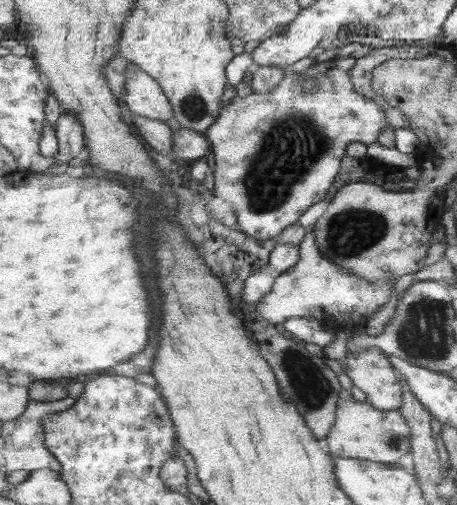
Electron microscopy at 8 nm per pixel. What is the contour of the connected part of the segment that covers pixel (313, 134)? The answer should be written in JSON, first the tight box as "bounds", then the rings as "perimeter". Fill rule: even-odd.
{"bounds":[206,57,391,240],"perimeter":[[[354,57],[332,58],[314,63],[303,73],[287,70],[284,79],[271,92],[236,96],[221,109],[217,122],[206,133],[216,159],[214,196],[232,205],[240,231],[258,240],[280,237],[312,205],[326,200],[350,143],[376,143],[382,130],[391,127],[388,113],[378,103],[356,93],[350,75],[356,63]],[[310,78],[318,80],[318,89],[314,93],[306,93],[304,88],[304,82]]]}

